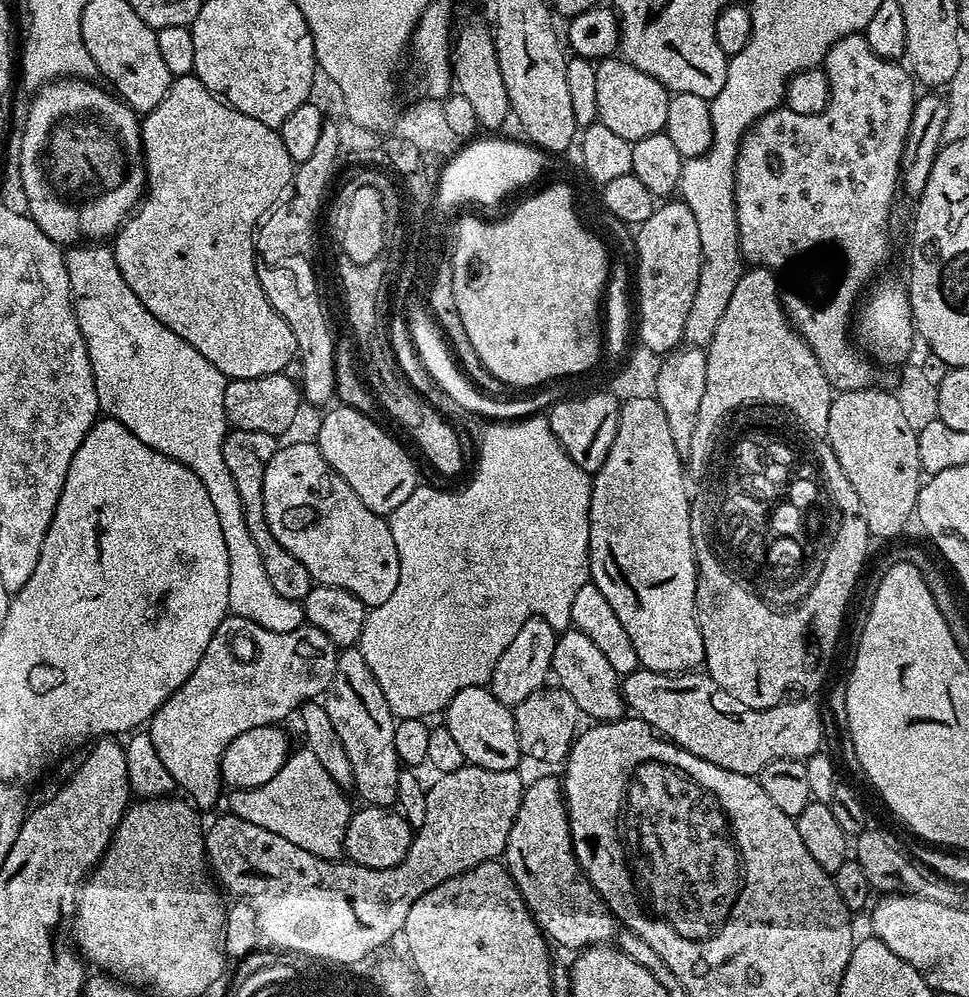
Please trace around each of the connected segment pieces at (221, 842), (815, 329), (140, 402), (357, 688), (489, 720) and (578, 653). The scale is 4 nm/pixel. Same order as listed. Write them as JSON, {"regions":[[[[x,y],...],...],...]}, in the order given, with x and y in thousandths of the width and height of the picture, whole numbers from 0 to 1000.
{"regions":[[[[530,802],[504,804],[489,820],[450,822],[450,830],[440,830],[440,851],[421,853],[419,861],[415,861],[411,869],[401,871],[378,871],[362,865],[347,867],[351,865],[320,857],[279,832],[270,832],[260,824],[232,816],[211,835],[213,867],[222,886],[232,896],[235,894],[241,899],[239,901],[255,904],[260,910],[269,940],[277,947],[297,948],[297,951],[342,960],[346,965],[357,963],[367,969],[372,967],[370,963],[378,962],[383,955],[390,954],[395,947],[402,946],[408,939],[410,942],[416,936],[419,917],[423,917],[423,909],[427,909],[436,897],[448,893],[448,889],[464,881],[476,879],[489,869],[501,867],[503,863],[519,860],[522,841],[526,841],[526,828],[530,828],[530,816],[535,816],[536,807]]],[[[892,34],[874,36],[866,40],[854,51],[854,56],[850,59],[848,67],[854,73],[854,81],[857,82],[857,102],[852,106],[852,110],[839,116],[829,116],[828,114],[819,114],[812,106],[807,106],[800,112],[792,112],[786,119],[780,121],[775,131],[768,136],[767,142],[764,143],[764,153],[760,156],[757,199],[762,215],[765,258],[776,267],[796,269],[802,275],[814,273],[817,277],[826,277],[818,283],[817,293],[810,292],[808,294],[809,312],[813,314],[817,328],[836,347],[840,359],[844,359],[844,367],[848,367],[848,375],[852,375],[854,384],[859,386],[860,390],[877,393],[899,389],[902,385],[902,381],[900,381],[901,362],[884,348],[881,341],[881,346],[879,346],[879,341],[875,338],[875,328],[878,325],[880,328],[881,314],[884,312],[885,302],[889,300],[888,292],[892,288],[895,290],[901,284],[900,277],[907,275],[908,268],[915,263],[916,256],[921,253],[921,237],[916,234],[916,224],[921,221],[921,204],[924,203],[925,193],[927,197],[927,190],[931,185],[931,165],[935,159],[935,149],[939,144],[941,115],[945,109],[947,91],[945,92],[946,85],[943,83],[940,71],[932,63],[915,60],[904,54],[898,48],[898,42],[895,35]]],[[[74,247],[69,250],[66,262],[72,275],[74,309],[80,319],[80,331],[85,331],[85,339],[93,355],[97,391],[101,391],[104,414],[122,421],[151,447],[204,475],[204,483],[208,483],[208,487],[213,487],[213,495],[217,495],[221,516],[229,528],[229,540],[233,540],[233,556],[237,556],[236,615],[280,634],[301,634],[311,629],[315,625],[313,609],[307,603],[291,600],[283,588],[279,588],[279,580],[275,580],[270,556],[266,556],[266,548],[262,548],[262,540],[258,540],[258,532],[254,532],[254,518],[250,512],[250,502],[246,499],[246,489],[241,487],[241,479],[237,479],[237,471],[233,471],[233,463],[229,459],[229,443],[237,432],[231,414],[231,392],[235,381],[220,365],[213,363],[200,347],[184,339],[180,331],[163,323],[163,319],[159,319],[159,315],[142,303],[138,291],[130,287],[130,279],[126,279],[122,271],[115,248]]],[[[370,649],[354,651],[348,657],[345,680],[341,680],[332,705],[336,716],[341,716],[345,736],[349,736],[357,760],[361,762],[364,793],[383,809],[404,809],[409,803],[410,778],[415,773],[409,757],[411,723],[402,708],[398,708],[394,688],[390,688],[386,676],[382,676],[382,668],[378,668],[378,660]]],[[[503,689],[482,690],[469,696],[460,711],[460,729],[483,766],[515,774],[526,774],[538,769],[539,757],[535,737],[531,736],[529,711],[515,702],[509,702]]],[[[583,632],[574,639],[572,656],[570,657],[569,673],[573,685],[580,693],[588,696],[595,705],[598,713],[615,724],[626,724],[641,721],[645,717],[646,707],[640,694],[641,679],[625,664],[625,660],[617,653],[617,648],[609,644],[600,634]]]]}

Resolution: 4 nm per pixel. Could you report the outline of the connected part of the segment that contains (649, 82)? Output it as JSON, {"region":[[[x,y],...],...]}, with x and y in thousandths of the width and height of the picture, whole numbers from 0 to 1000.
{"region":[[[628,58],[618,61],[615,64],[615,77],[617,78],[618,123],[625,125],[630,130],[634,130],[634,134],[640,135],[641,138],[653,142],[667,138],[676,132],[685,131],[687,126],[687,106],[689,105],[691,93],[688,88],[683,86],[683,82],[671,78],[671,74],[658,70],[643,58]]]}

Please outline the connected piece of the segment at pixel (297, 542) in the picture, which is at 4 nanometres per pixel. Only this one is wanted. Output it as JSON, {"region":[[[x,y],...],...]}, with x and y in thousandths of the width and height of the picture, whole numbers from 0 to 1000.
{"region":[[[325,445],[286,448],[275,467],[272,515],[279,536],[316,568],[326,586],[352,590],[380,610],[389,610],[407,596],[413,569],[399,521],[374,508],[369,495],[357,487]]]}

